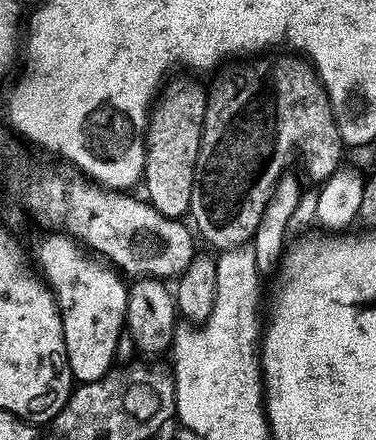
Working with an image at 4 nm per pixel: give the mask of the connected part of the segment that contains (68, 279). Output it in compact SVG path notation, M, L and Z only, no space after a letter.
M50 232L47 235L47 238L38 246L39 267L37 266L37 269L46 285L53 289L54 296L58 300L58 311L62 314L64 340L71 372L79 383L95 382L104 373L102 358L108 358L108 360L114 358L116 344L125 327L128 286L123 275L113 265L107 264L101 257L91 256L70 235L61 232Z

